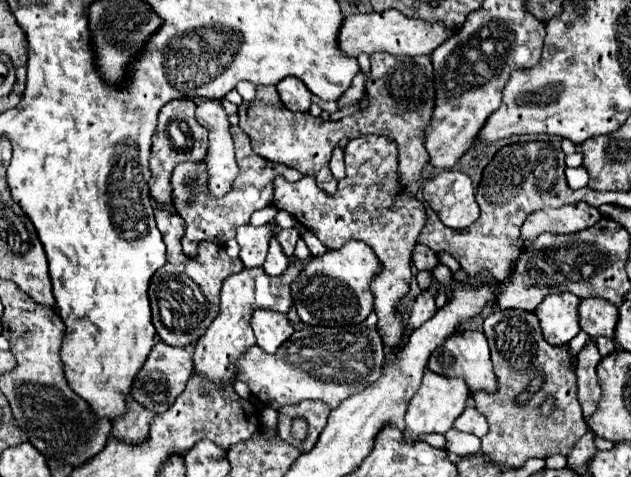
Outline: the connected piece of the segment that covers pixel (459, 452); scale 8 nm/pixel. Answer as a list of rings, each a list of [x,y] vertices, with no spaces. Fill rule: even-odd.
[[[450,428],[444,436],[446,436],[446,446],[444,446],[446,452],[452,452],[452,454],[456,454],[460,458],[480,454],[480,438],[476,438],[472,434],[458,432],[454,428]]]

